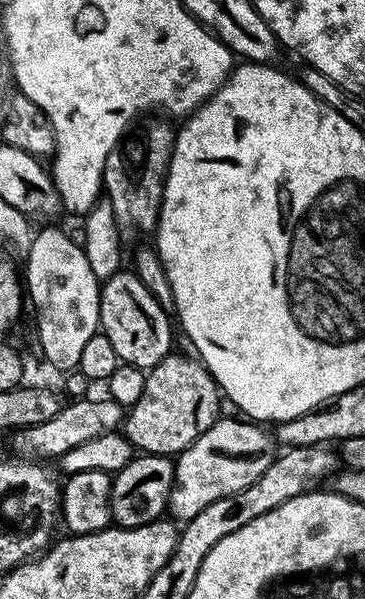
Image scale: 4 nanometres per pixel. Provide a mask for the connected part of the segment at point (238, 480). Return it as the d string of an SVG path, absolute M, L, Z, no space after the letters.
M220 418L214 422L197 440L182 451L175 459L174 482L169 492L169 515L178 522L187 522L194 519L214 500L223 499L224 496L235 495L254 483L256 479L267 471L276 457L276 447L273 437L263 431L263 427L242 418Z

